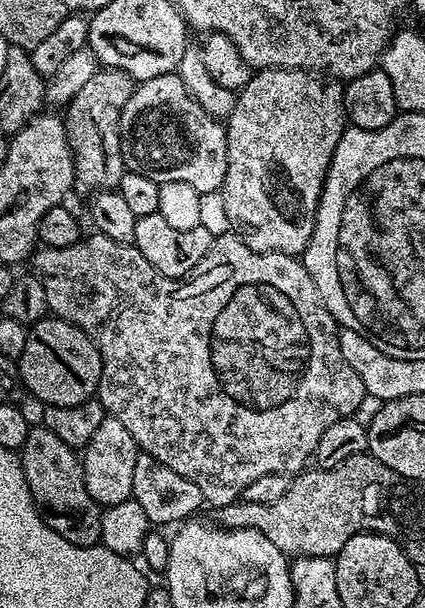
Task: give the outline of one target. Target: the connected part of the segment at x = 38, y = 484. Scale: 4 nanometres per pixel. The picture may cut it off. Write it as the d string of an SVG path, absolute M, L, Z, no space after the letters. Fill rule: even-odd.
M33 427L21 444L19 460L31 499L50 533L63 535L65 541L76 545L98 544L101 540L102 506L91 499L91 491L87 491L78 450L67 447L67 443L63 443L63 439L57 438L50 429Z

